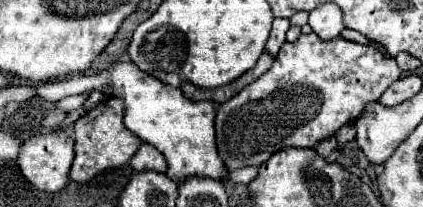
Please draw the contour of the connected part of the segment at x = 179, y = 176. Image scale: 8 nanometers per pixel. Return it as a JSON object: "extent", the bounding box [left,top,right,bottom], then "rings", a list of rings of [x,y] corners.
{"extent":[35,61,227,181],"rings":[[[131,61],[115,63],[111,69],[105,69],[95,75],[77,75],[69,77],[65,81],[55,83],[41,83],[35,85],[39,97],[45,101],[59,101],[67,95],[81,95],[89,89],[105,91],[109,89],[111,97],[117,97],[125,103],[125,127],[135,133],[141,141],[155,145],[169,163],[167,175],[175,181],[183,181],[183,177],[199,175],[199,177],[211,177],[211,179],[223,179],[227,171],[223,169],[223,163],[217,155],[215,145],[215,129],[213,129],[213,115],[215,115],[215,103],[211,101],[191,101],[187,99],[179,87],[167,85],[141,69],[133,65]]]}

